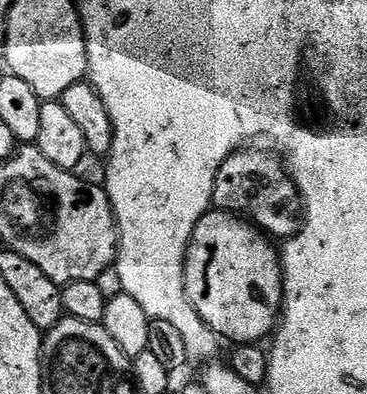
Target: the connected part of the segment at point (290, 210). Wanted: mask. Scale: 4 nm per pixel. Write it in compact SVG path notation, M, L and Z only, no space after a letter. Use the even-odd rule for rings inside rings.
M250 145L232 153L216 173L213 206L219 211L237 215L267 236L285 241L297 233L304 203L290 176L286 174L283 160L270 151L257 151Z

